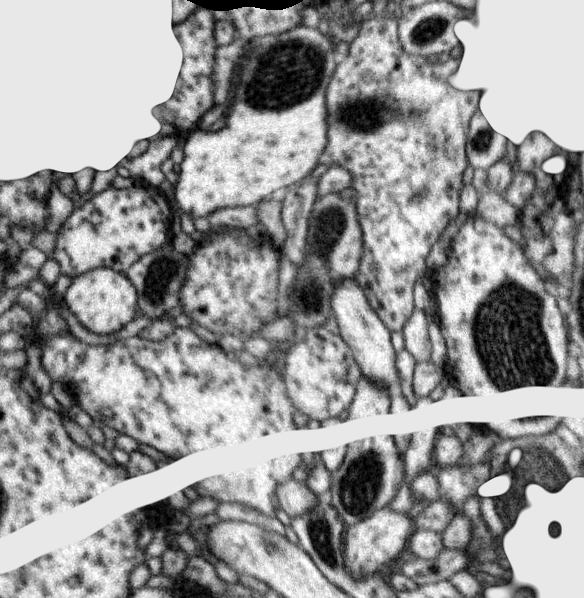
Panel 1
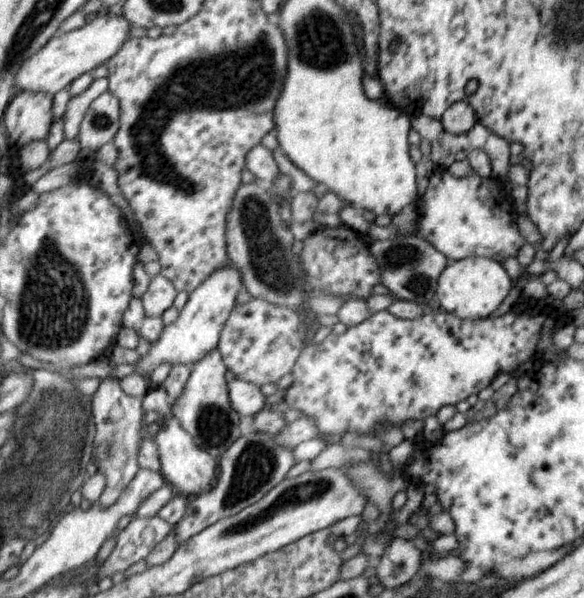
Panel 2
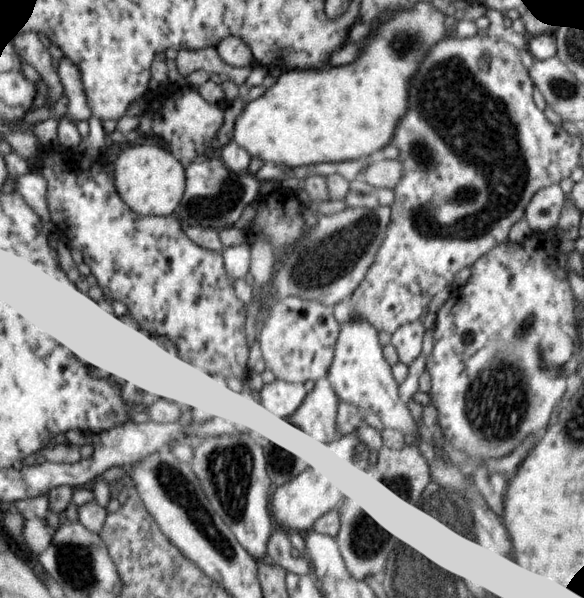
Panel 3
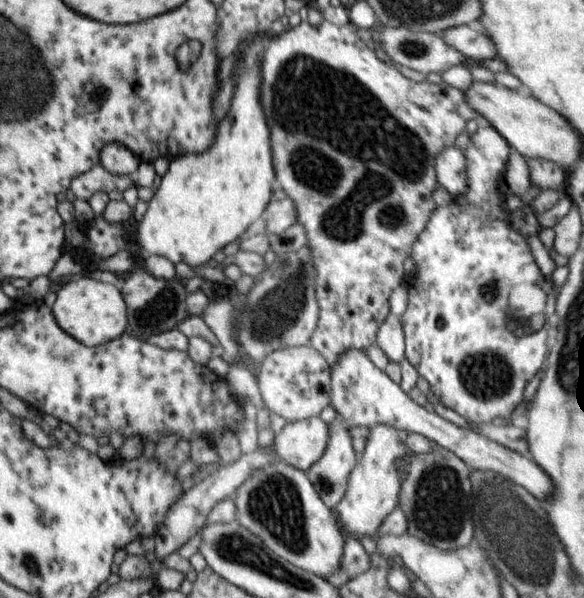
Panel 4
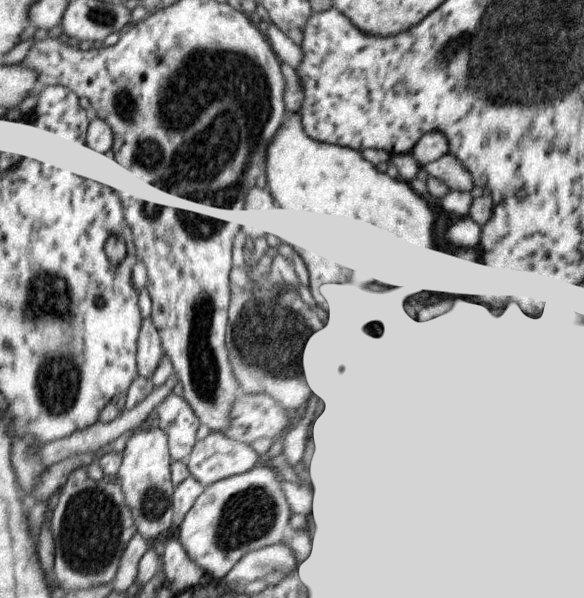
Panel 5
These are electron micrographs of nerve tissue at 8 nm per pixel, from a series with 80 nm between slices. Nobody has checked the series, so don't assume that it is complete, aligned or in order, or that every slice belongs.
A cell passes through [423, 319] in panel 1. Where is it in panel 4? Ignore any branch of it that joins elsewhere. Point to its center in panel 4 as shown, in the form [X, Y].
[389, 338]

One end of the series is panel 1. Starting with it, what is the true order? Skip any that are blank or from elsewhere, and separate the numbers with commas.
1, 2, 3, 4, 5

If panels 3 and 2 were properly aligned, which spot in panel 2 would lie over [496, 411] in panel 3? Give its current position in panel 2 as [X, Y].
[54, 321]

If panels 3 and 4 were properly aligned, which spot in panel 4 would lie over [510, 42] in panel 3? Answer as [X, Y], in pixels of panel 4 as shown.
[336, 19]

